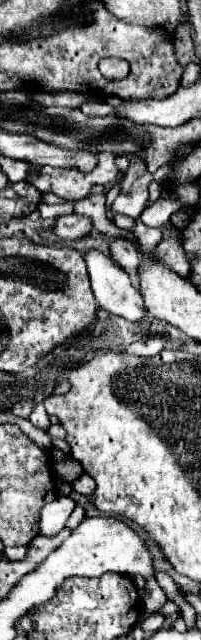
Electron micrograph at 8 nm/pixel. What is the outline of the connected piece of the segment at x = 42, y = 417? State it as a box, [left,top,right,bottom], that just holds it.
[28,403,50,429]

